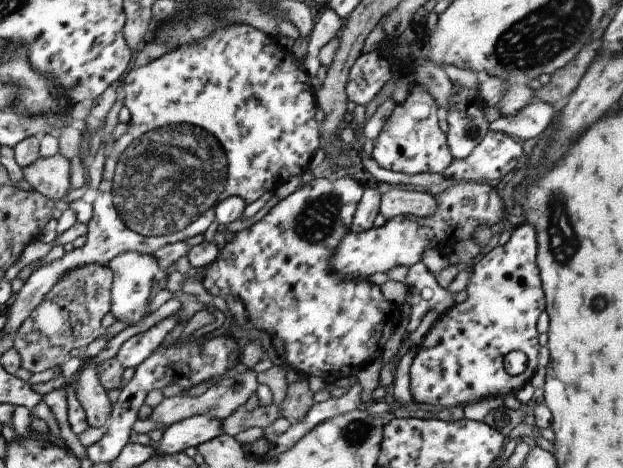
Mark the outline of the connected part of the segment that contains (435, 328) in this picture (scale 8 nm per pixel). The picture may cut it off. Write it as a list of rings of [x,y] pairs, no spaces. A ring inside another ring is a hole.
[[[521,223],[512,229],[509,239],[503,245],[496,245],[469,270],[465,290],[467,298],[439,314],[430,329],[416,346],[415,357],[410,364],[410,393],[412,400],[451,408],[458,404],[477,402],[489,397],[505,397],[515,394],[527,383],[536,369],[539,350],[538,332],[535,329],[537,316],[544,310],[544,294],[539,271],[535,262],[535,229],[529,223]],[[511,351],[523,352],[527,364],[518,376],[505,374],[504,356]]]

